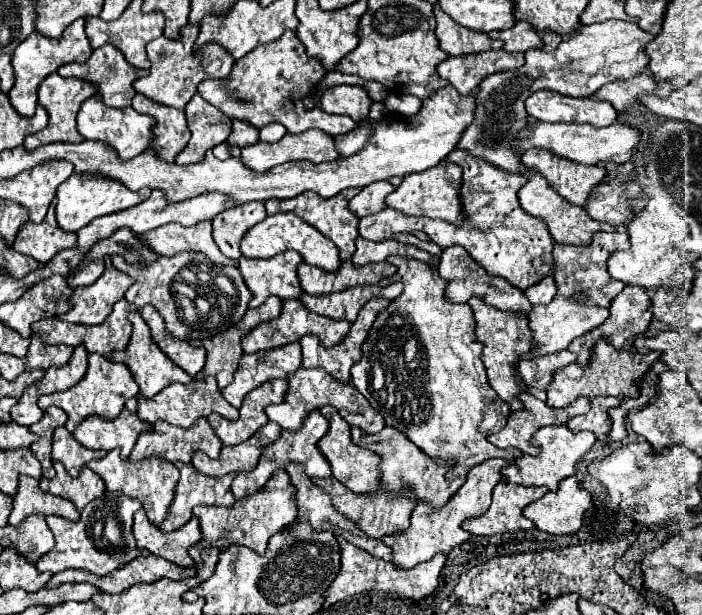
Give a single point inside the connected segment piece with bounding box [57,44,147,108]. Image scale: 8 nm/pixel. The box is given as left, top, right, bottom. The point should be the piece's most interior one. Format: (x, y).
(107, 68)

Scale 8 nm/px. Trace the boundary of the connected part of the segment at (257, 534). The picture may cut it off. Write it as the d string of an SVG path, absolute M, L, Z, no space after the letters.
M277 472L277 474L273 474L273 478L269 478L269 482L257 494L237 500L231 508L195 506L193 514L199 518L201 534L203 534L201 542L197 542L197 546L193 546L193 550L189 550L195 564L201 566L199 552L205 546L215 546L223 552L231 544L243 544L243 546L249 546L251 550L255 550L257 554L265 554L269 538L273 534L277 534L283 526L289 526L293 520L297 520L297 506L293 500L293 492L295 492L295 486L291 484L289 474Z

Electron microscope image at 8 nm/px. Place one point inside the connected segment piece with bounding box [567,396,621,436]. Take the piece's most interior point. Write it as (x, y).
(597, 420)

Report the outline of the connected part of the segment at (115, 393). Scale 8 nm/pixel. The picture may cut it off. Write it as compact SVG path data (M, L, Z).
M89 354L89 368L87 368L87 374L83 376L83 380L77 382L77 386L73 386L69 390L41 396L39 408L41 410L47 410L49 406L63 408L69 414L69 420L65 426L73 432L77 428L77 424L91 414L99 414L103 418L117 418L119 410L125 406L125 402L137 394L139 394L137 382L133 382L133 374L129 374L129 368L125 364L113 364L107 358L103 358L101 354Z

